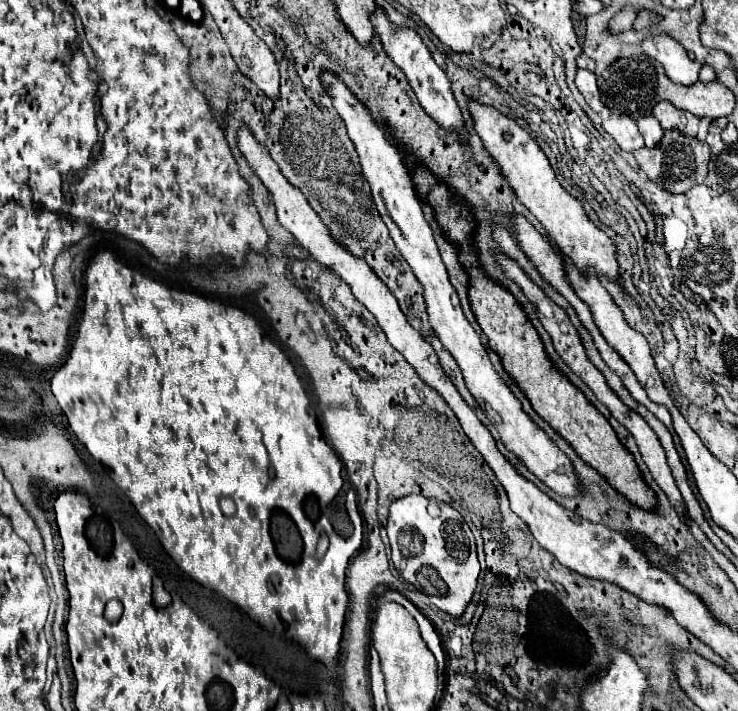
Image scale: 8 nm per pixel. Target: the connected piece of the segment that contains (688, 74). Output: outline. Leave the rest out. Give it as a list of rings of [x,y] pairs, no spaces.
[[[661,34],[657,38],[651,38],[651,42],[647,42],[645,48],[651,48],[645,52],[663,64],[665,74],[669,74],[669,80],[673,80],[675,84],[691,86],[697,82],[701,64],[691,60],[687,50],[679,42],[675,42],[671,36]]]

